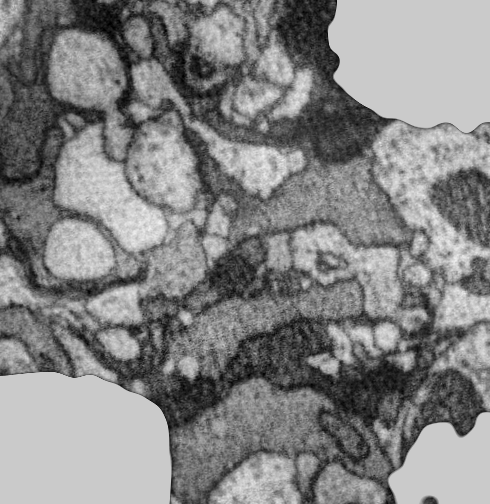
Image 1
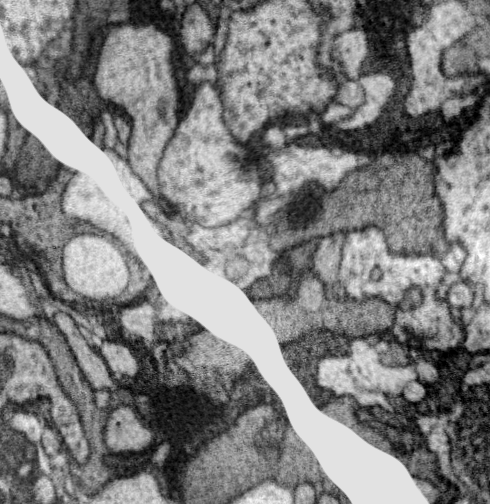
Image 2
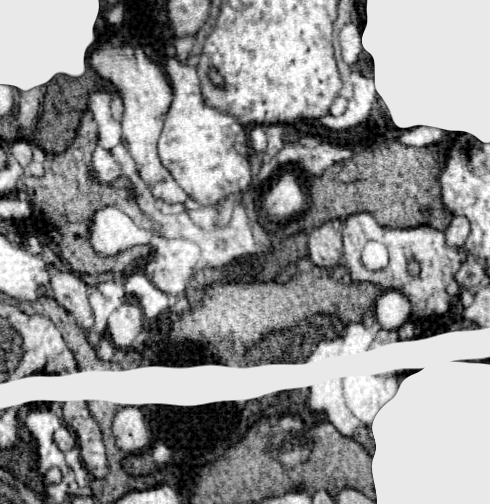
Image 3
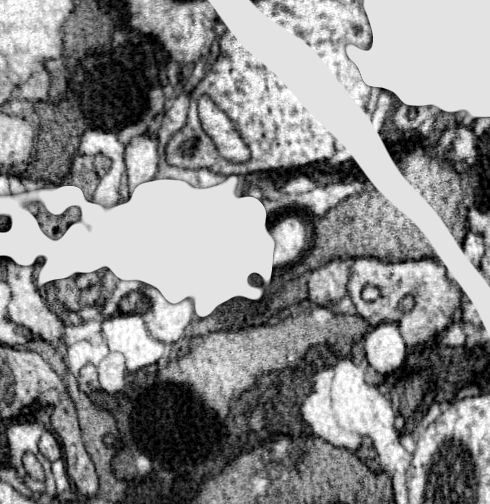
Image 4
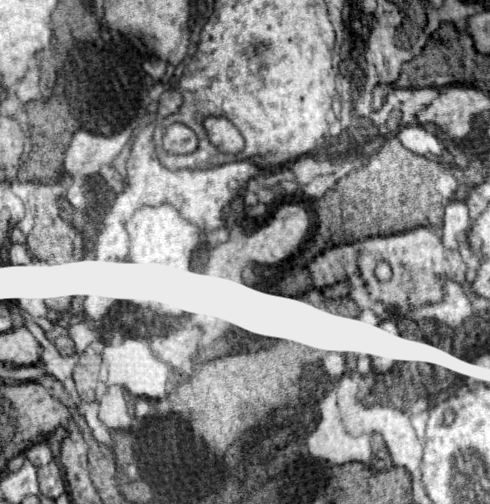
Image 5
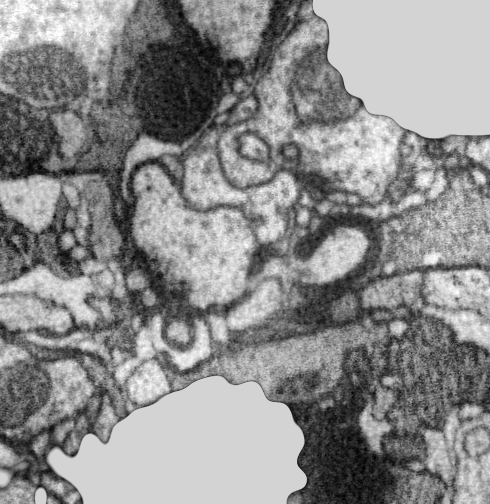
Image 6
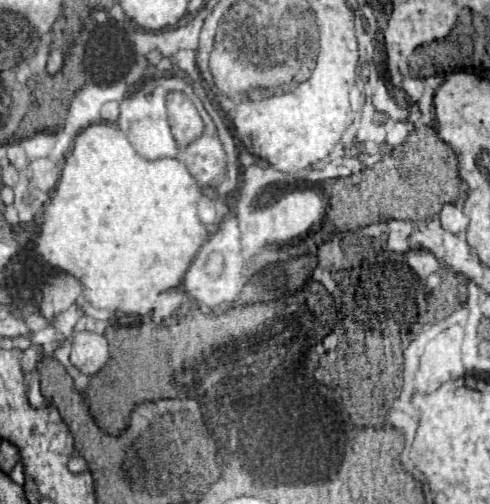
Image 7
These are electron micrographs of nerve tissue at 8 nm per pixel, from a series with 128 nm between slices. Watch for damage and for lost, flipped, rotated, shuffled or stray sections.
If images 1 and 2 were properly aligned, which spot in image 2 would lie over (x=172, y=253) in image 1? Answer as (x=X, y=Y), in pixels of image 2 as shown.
(x=212, y=253)

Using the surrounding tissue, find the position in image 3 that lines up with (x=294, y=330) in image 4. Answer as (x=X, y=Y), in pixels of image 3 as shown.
(x=304, y=295)

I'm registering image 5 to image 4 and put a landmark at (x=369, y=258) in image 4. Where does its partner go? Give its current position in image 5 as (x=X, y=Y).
(x=362, y=239)

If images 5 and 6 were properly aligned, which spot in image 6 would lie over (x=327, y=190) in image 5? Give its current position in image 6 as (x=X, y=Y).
(x=382, y=216)

